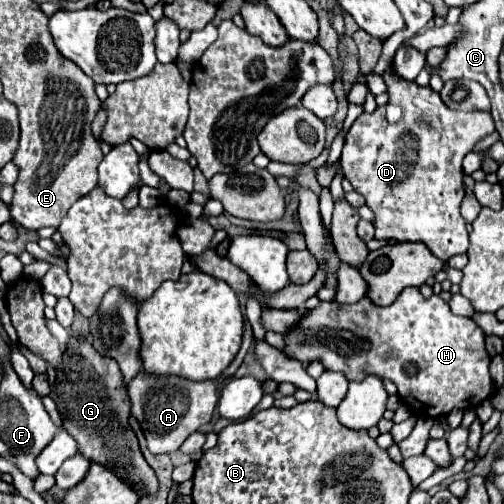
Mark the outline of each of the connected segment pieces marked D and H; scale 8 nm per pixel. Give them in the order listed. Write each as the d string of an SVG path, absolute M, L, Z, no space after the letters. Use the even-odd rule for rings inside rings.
M388 71L384 73L388 85L390 101L384 107L378 107L374 113L362 113L350 127L346 143L342 149L340 165L344 177L352 187L364 195L366 205L374 211L375 235L378 241L398 241L398 243L424 243L432 255L446 261L452 255L466 253L468 249L468 231L466 221L460 215L460 201L464 199L462 185L462 159L464 155L488 133L492 133L494 119L490 113L482 111L452 111L444 107L440 95L430 87L418 87L414 81L404 81L398 75Z
M406 287L388 307L376 307L366 297L346 307L340 307L336 301L322 301L320 307L308 311L308 315L296 327L292 327L284 339L284 353L304 365L320 359L326 369L344 373L348 381L364 379L364 375L380 375L390 379L398 387L398 397L408 405L414 417L438 419L440 415L446 417L454 407L474 409L486 401L494 389L494 381L488 371L490 355L484 349L484 331L470 317L454 315L440 295L424 299L418 287Z

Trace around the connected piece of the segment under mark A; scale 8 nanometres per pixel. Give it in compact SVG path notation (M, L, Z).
M140 371L128 383L130 415L140 423L148 449L152 455L174 453L198 427L210 423L214 407L218 403L218 383L216 381L190 381L174 375L148 375Z

